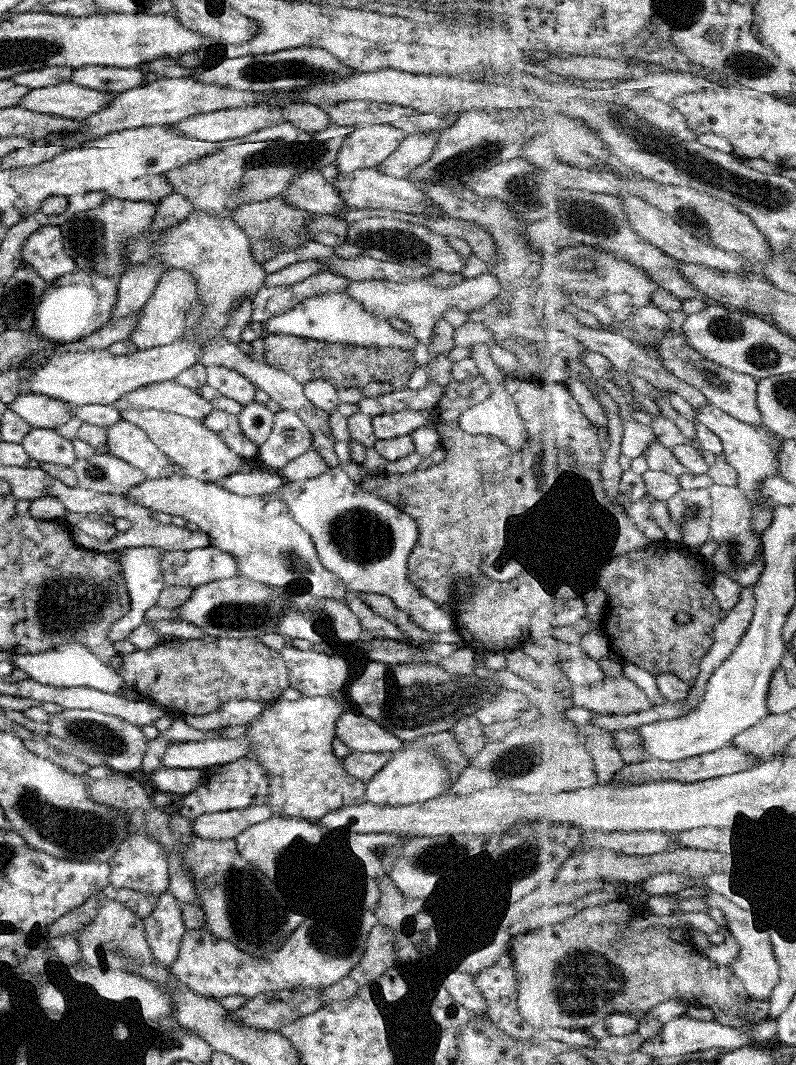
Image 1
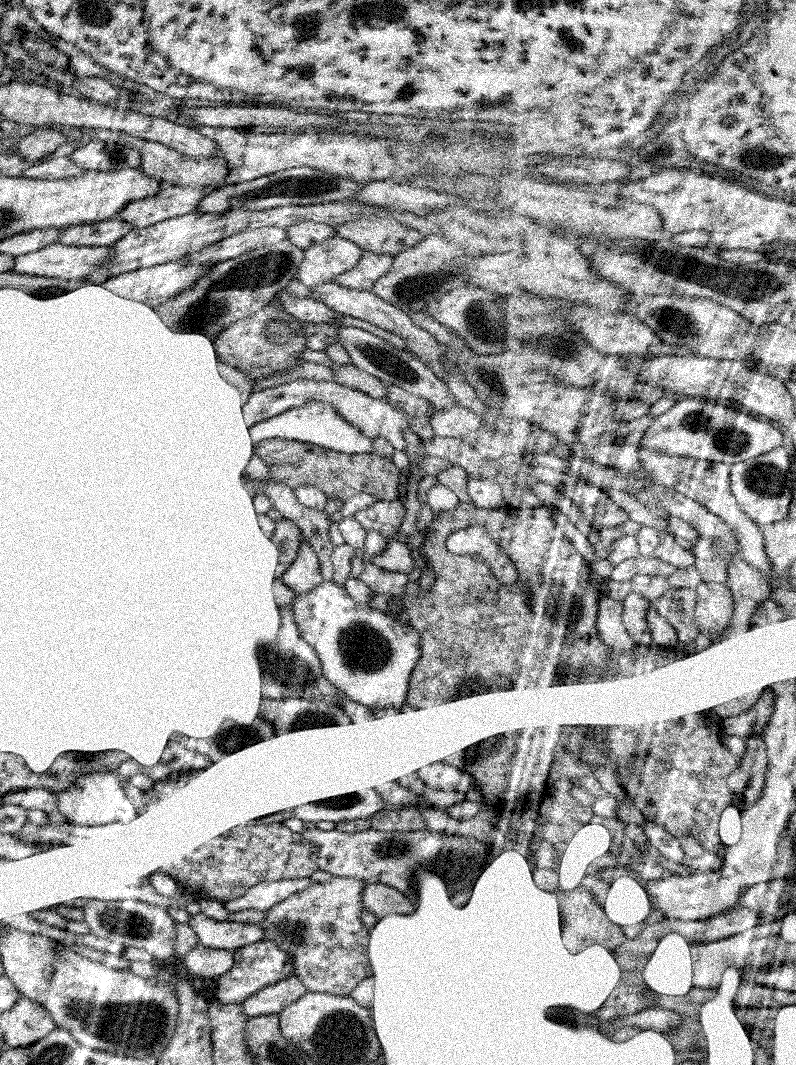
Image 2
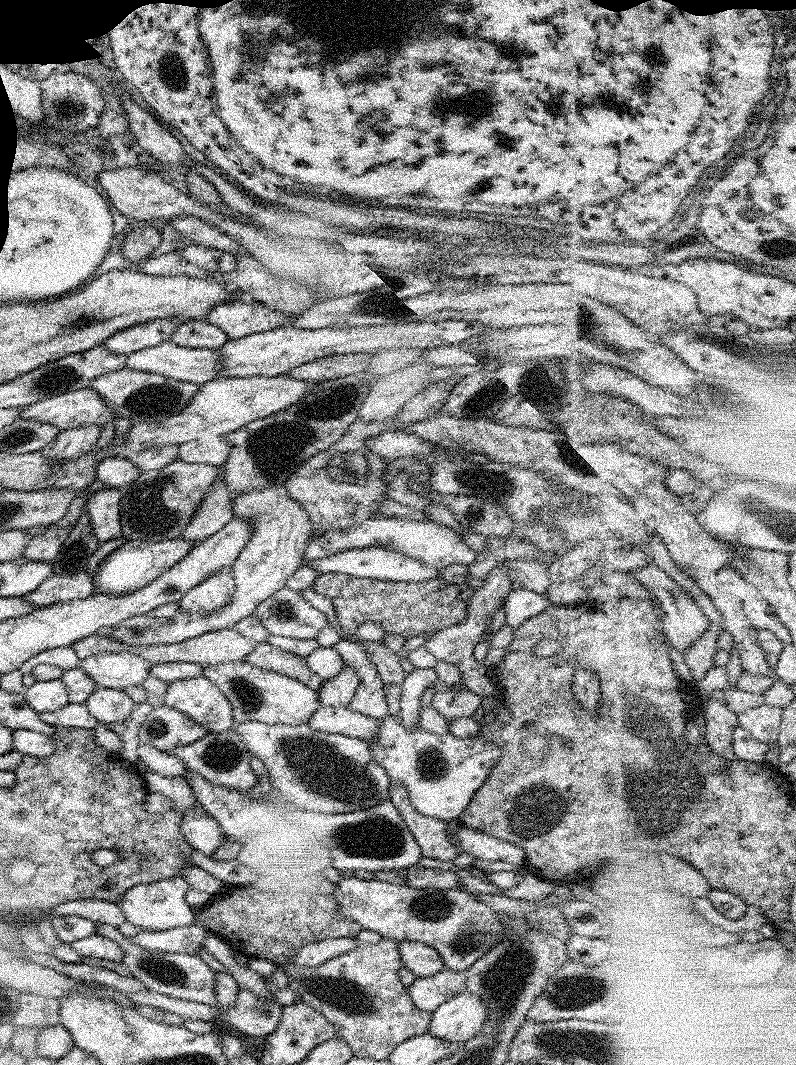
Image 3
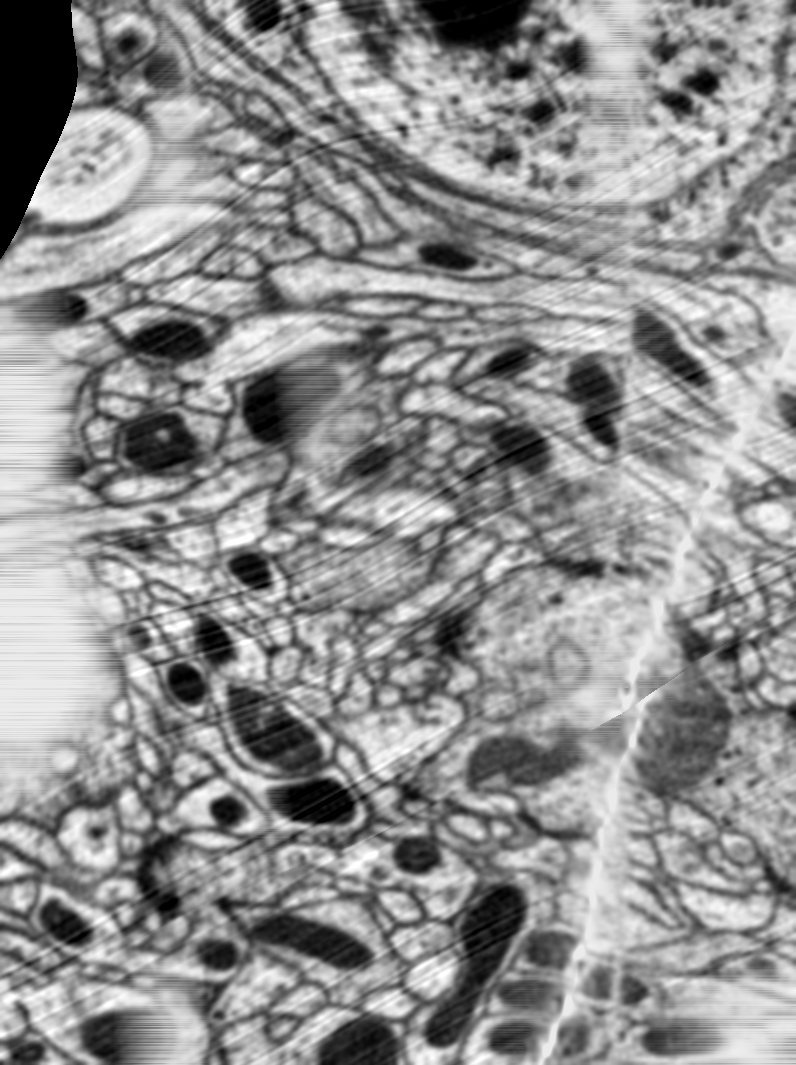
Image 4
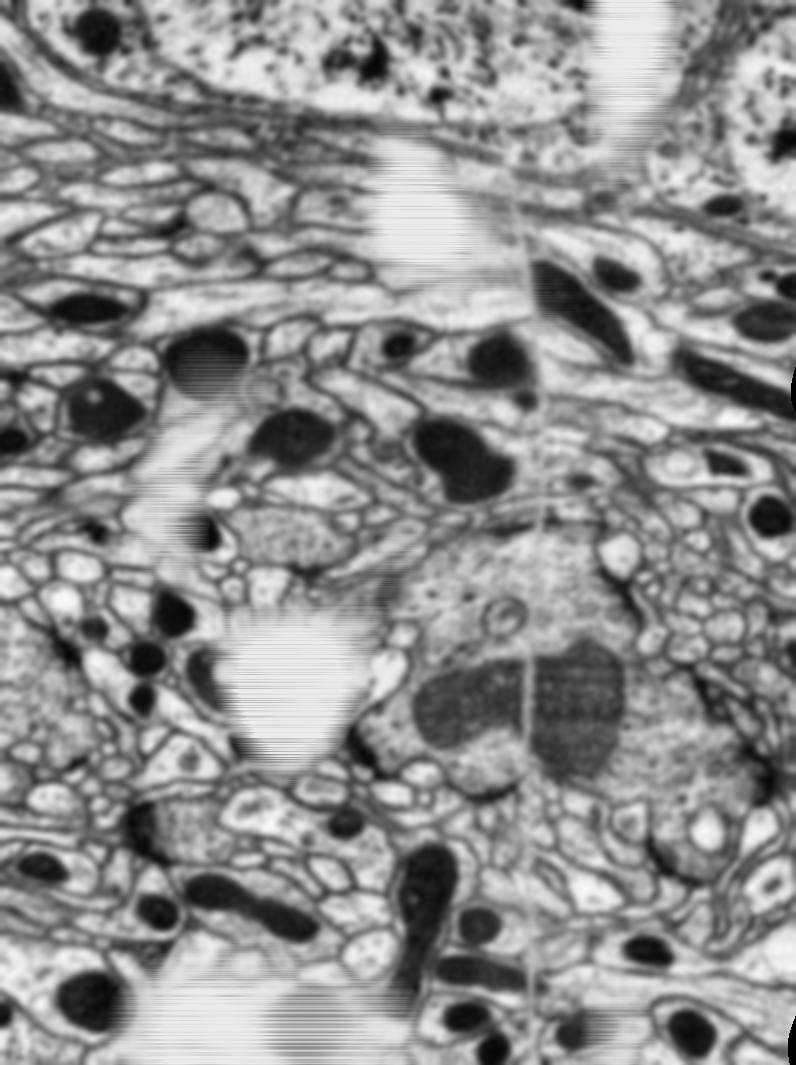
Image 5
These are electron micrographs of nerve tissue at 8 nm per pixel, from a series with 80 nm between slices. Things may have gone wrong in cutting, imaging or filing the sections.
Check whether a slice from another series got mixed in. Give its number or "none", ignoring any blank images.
none

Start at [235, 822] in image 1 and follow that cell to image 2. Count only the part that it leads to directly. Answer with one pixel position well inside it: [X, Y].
[269, 1001]

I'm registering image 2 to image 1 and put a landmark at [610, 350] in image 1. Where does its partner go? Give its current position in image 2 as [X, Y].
[579, 468]

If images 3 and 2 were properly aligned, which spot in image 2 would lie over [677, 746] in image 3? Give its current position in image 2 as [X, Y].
[598, 634]

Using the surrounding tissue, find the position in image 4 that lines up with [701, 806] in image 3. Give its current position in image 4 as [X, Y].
[718, 744]

